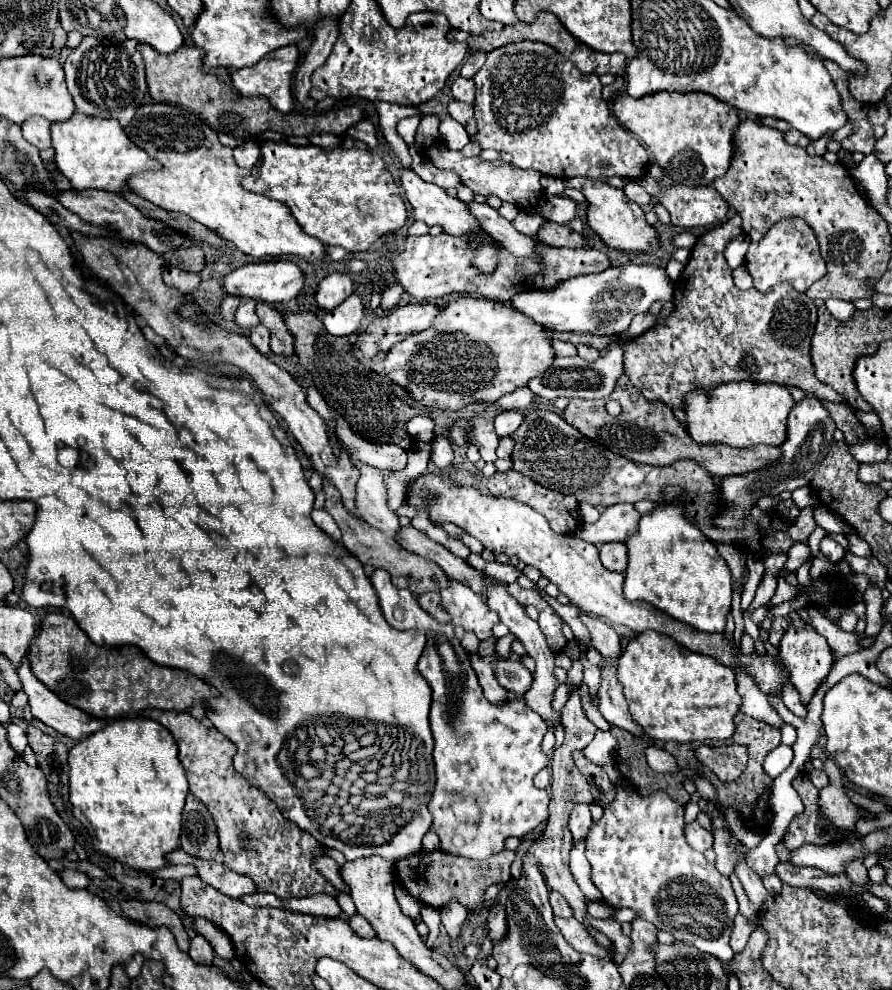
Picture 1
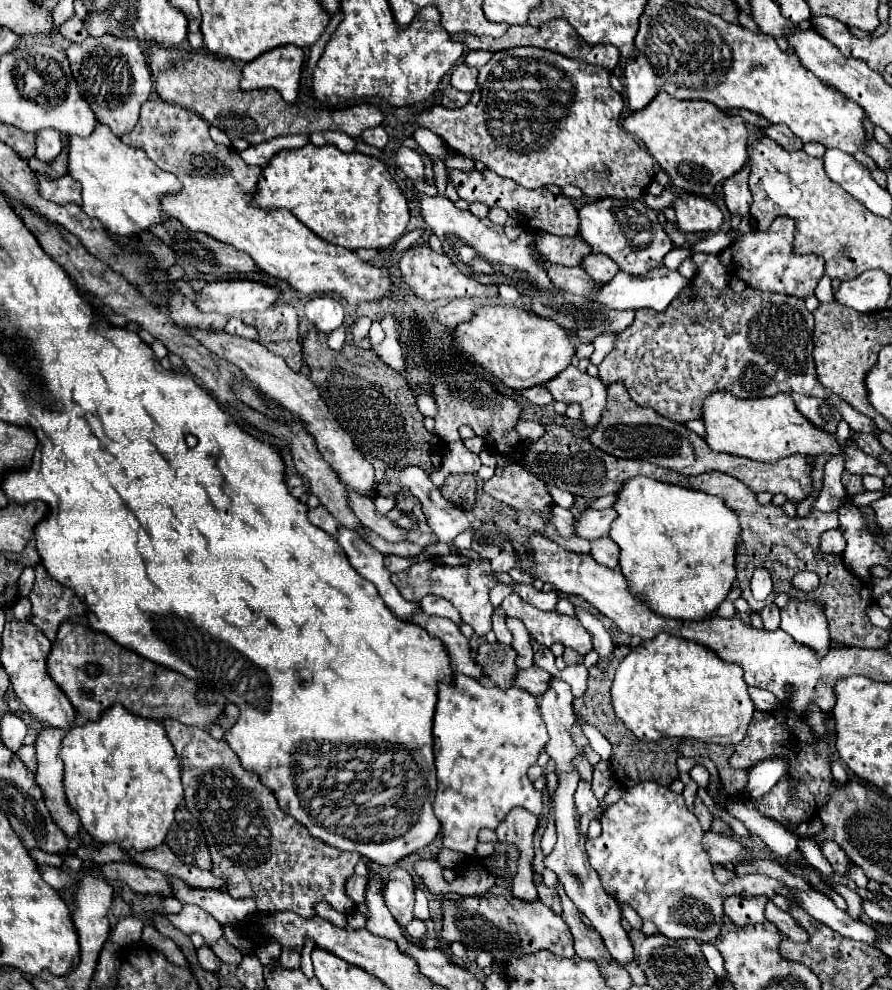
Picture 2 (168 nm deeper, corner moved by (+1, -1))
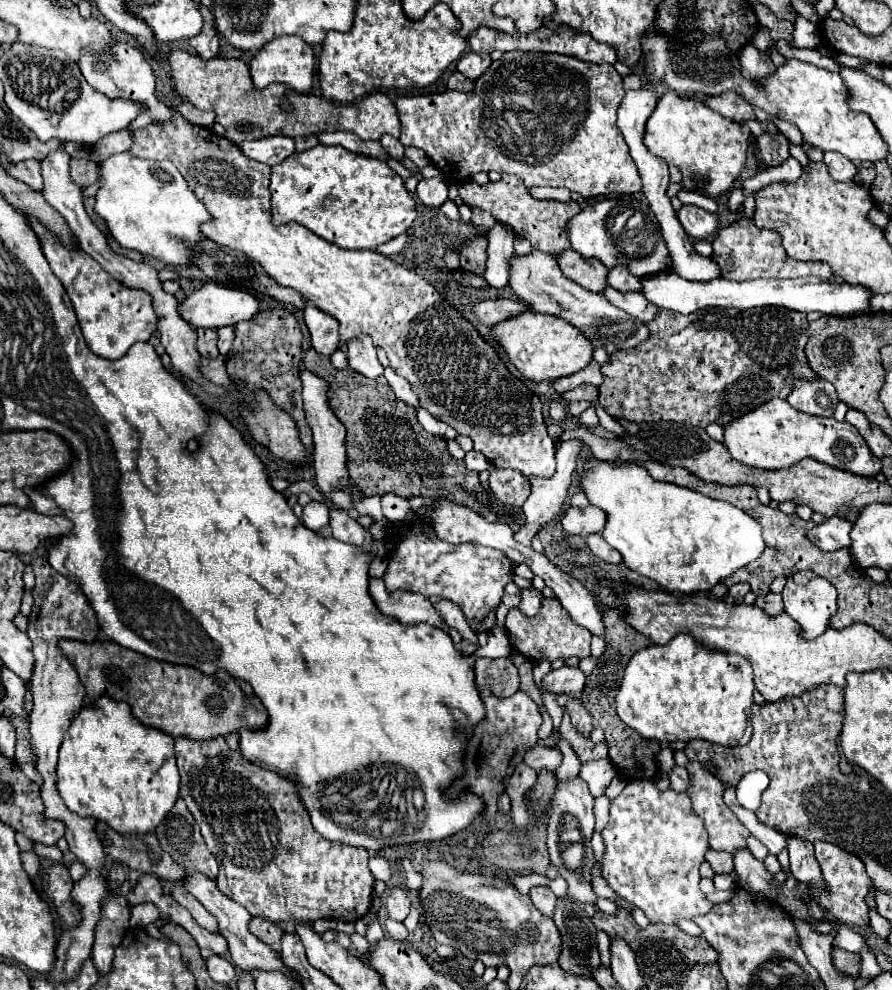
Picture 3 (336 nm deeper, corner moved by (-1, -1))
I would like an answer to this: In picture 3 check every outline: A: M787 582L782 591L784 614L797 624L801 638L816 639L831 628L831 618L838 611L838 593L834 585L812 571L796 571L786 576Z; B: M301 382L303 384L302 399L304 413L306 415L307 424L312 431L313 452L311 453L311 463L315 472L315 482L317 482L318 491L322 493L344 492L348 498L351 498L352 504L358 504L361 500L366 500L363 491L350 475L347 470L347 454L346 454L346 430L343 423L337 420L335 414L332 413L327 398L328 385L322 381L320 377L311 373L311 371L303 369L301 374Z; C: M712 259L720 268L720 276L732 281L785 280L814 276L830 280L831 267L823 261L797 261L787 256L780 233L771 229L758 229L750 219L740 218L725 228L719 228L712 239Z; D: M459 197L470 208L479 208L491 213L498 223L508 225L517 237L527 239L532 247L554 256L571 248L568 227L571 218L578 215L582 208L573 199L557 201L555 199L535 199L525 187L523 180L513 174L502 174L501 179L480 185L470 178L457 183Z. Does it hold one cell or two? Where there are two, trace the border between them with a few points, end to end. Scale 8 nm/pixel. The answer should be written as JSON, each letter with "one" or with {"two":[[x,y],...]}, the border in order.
{"A":"one","B":"one","C":"one","D":"one"}

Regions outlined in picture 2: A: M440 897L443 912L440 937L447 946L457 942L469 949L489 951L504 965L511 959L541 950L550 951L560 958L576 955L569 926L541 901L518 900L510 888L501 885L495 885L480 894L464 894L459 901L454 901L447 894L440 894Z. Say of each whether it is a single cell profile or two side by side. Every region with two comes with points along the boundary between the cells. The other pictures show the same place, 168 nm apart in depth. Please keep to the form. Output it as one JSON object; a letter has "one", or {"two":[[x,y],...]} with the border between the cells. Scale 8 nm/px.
{"A":"one"}

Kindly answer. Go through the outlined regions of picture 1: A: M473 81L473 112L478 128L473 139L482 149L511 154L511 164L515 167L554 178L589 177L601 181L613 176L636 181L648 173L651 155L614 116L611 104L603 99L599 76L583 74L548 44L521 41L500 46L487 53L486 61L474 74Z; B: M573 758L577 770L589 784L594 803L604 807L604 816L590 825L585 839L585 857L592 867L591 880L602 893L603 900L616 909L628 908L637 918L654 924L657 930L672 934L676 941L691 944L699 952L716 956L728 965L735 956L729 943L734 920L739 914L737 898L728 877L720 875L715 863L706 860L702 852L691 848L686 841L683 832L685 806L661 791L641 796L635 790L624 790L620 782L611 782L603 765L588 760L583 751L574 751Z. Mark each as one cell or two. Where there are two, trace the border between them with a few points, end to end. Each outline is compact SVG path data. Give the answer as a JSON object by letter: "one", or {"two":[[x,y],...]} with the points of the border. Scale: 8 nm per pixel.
{"A":"one","B":{"two":[[615,784],[616,794],[613,800],[608,805],[602,806]]}}

